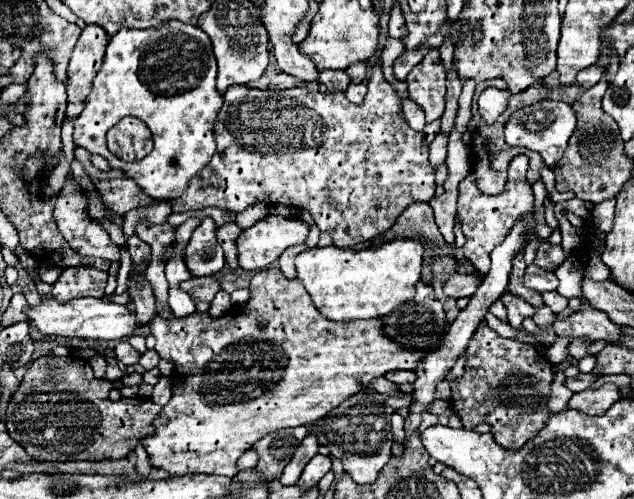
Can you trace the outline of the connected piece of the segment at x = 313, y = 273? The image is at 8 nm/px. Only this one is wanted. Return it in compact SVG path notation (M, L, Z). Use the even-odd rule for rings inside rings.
M398 238L382 244L380 248L342 250L336 246L312 248L296 256L296 278L302 280L306 292L312 296L316 310L332 322L354 322L388 316L400 304L406 304L416 294L416 282L422 270L422 242L412 238Z

